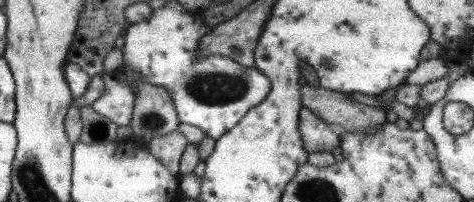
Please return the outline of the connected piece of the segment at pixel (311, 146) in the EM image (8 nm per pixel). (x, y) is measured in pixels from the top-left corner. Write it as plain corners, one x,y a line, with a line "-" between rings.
307,107
299,110
298,129
303,148
309,152
331,151
340,146
340,130
327,124

